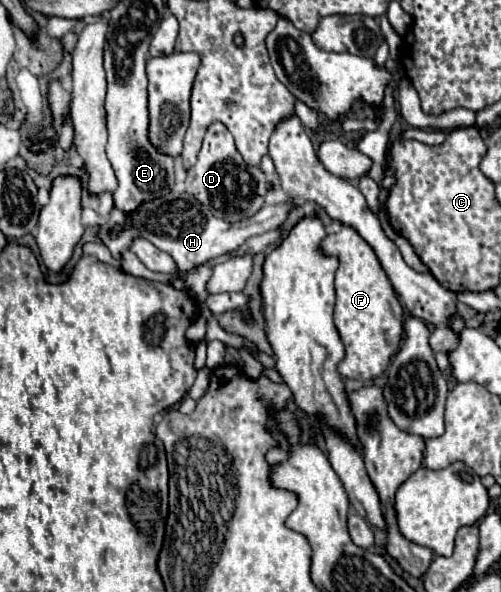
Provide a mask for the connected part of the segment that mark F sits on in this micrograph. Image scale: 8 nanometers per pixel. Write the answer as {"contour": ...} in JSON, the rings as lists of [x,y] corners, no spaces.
{"contour":[[[344,225],[338,233],[328,235],[322,241],[320,249],[322,253],[338,259],[340,263],[334,279],[336,291],[334,325],[340,333],[346,355],[336,365],[336,369],[346,379],[372,381],[386,371],[392,355],[398,351],[404,333],[402,307],[372,247],[354,229]]]}

